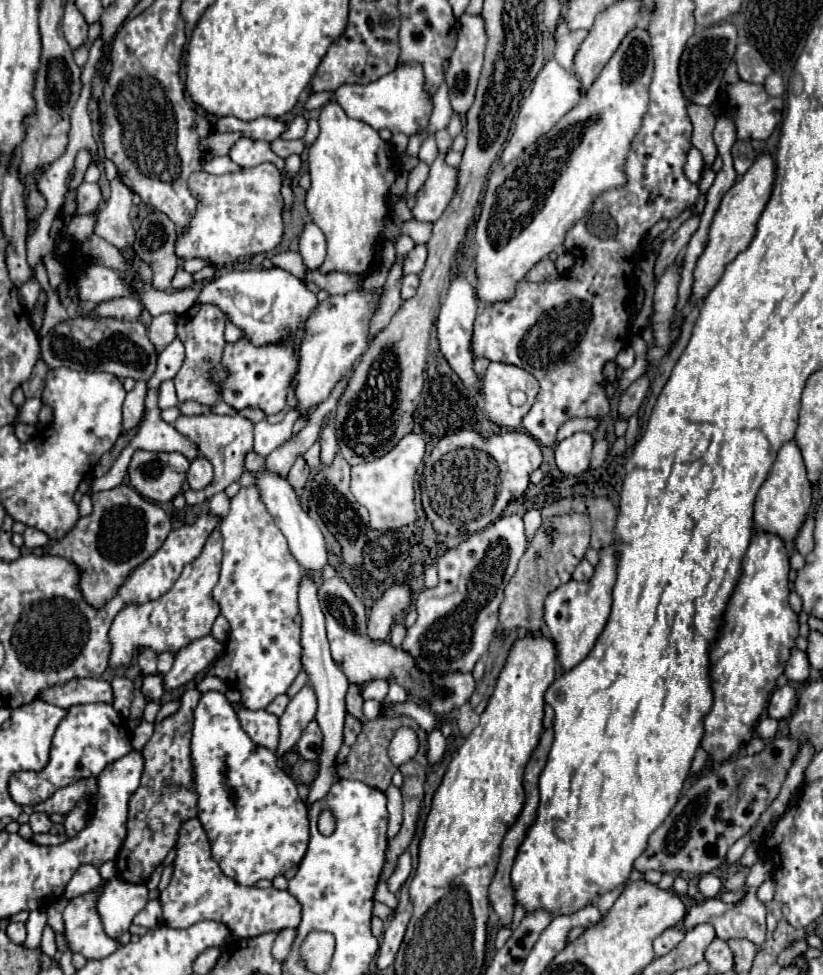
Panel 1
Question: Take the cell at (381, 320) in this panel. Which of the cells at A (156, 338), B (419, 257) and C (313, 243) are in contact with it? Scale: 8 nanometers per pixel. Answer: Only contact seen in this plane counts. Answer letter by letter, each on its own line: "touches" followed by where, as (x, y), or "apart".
A: apart
B: touches (402, 267)
C: apart

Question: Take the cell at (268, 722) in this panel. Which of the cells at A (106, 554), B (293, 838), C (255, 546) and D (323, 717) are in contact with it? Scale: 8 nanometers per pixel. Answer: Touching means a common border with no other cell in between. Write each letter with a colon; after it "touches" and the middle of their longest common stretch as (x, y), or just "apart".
A: apart
B: touches (248, 734)
C: touches (251, 708)
D: apart

